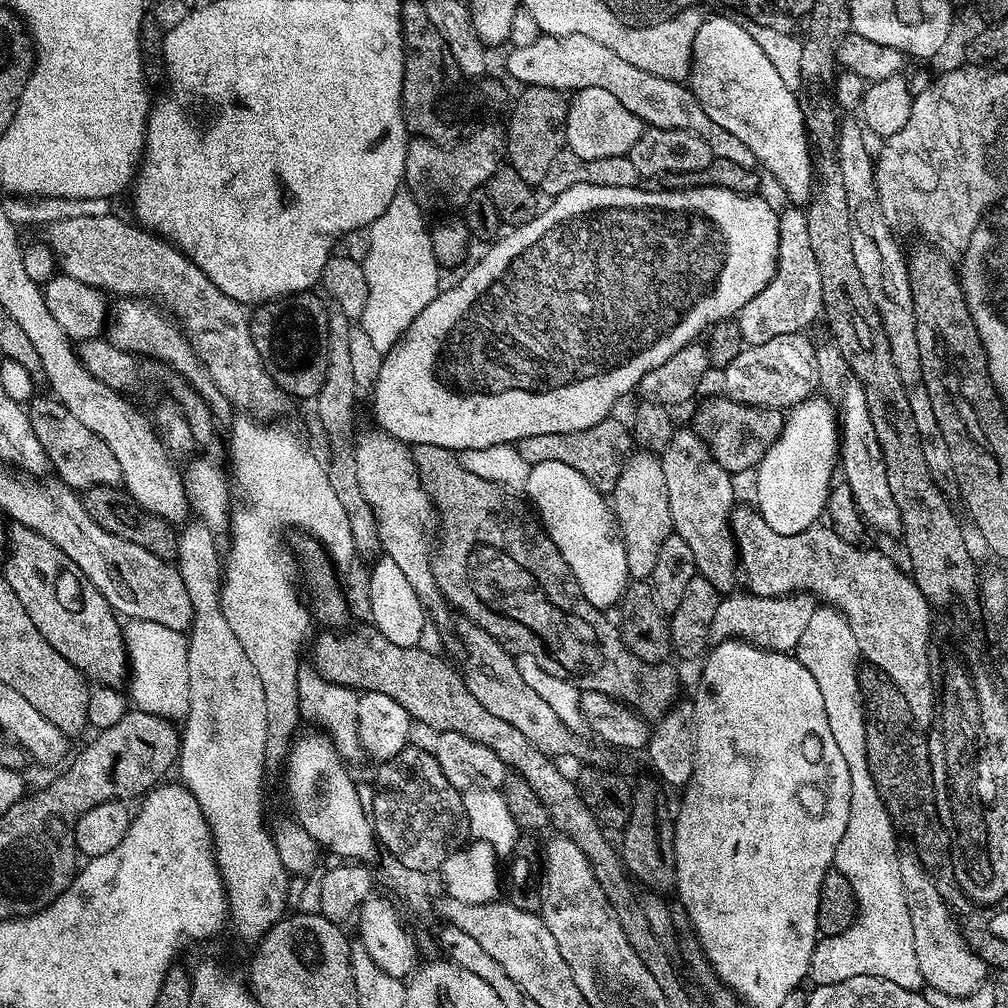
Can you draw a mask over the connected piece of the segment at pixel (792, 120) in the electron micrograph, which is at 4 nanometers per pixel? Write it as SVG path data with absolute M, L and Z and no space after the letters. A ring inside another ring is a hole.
M709 15L698 26L692 43L691 90L698 98L702 110L710 114L710 122L718 122L722 130L730 130L734 138L741 140L745 146L750 146L750 154L754 154L757 165L761 169L764 167L784 187L785 194L792 199L789 201L796 206L803 205L814 191L814 152L810 147L808 131L804 128L797 93L782 82L778 70L774 70L774 65L770 63L770 58L766 58L762 46L754 42L751 31L747 27L743 28L739 19L728 16Z

